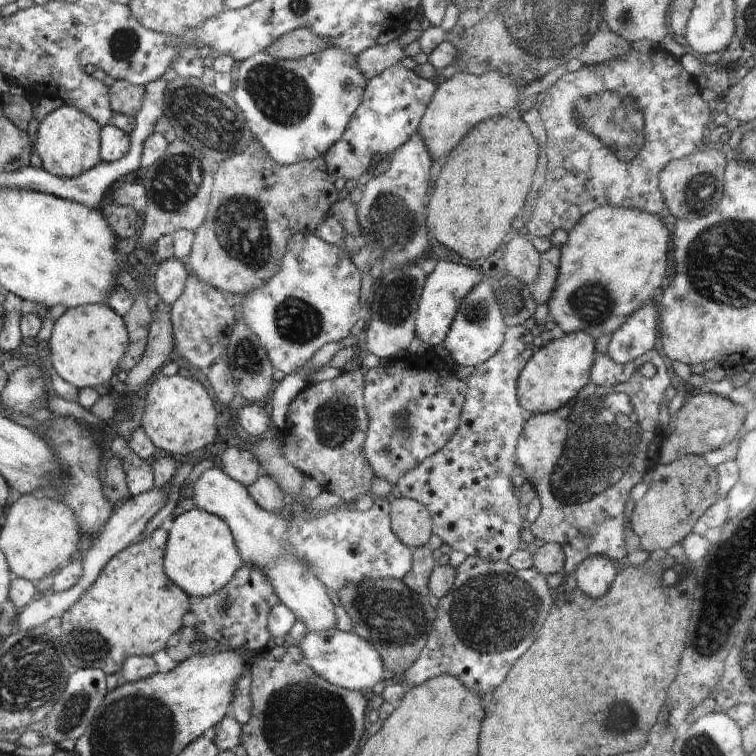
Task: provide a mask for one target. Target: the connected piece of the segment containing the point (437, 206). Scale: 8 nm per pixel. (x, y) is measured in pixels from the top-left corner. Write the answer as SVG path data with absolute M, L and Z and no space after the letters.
M520 114L492 117L476 124L446 155L447 161L443 166L446 172L444 176L440 172L434 181L434 188L425 208L426 226L430 237L436 238L440 244L468 260L486 258L493 254L503 243L506 230L510 228L514 216L521 214L526 194L530 192L538 152L539 146Z

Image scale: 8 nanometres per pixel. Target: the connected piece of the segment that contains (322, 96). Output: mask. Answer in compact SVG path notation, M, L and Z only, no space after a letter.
M338 48L296 60L274 58L264 51L241 61L232 98L268 156L278 164L291 165L322 157L342 138L362 102L366 83L356 56Z

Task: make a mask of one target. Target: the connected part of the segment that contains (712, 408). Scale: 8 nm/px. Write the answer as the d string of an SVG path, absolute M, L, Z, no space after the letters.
M703 392L689 397L678 411L676 426L663 441L659 464L667 465L686 455L701 456L705 452L714 452L732 442L745 420L749 407L737 405L725 396Z

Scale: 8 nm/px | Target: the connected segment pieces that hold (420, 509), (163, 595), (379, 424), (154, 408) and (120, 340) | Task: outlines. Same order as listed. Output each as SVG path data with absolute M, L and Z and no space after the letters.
M397 495L391 502L392 532L408 548L424 547L433 533L433 520L428 509L417 500Z
M159 527L144 540L123 548L104 565L98 578L80 596L80 600L60 616L57 635L62 640L68 660L76 668L95 668L106 675L116 674L130 656L152 656L158 650L166 650L170 636L182 629L184 615L192 607L193 598L166 576L163 565L166 543L167 531Z
M408 357L407 359L394 359L392 361L386 362L385 364L379 364L372 369L369 369L366 372L365 376L365 387L363 390L364 394L364 406L366 408L367 415L369 416L369 425L366 433L366 438L364 439L364 444L362 444L362 454L365 458L365 462L368 462L370 466L372 466L372 470L374 470L374 474L380 478L384 478L384 480L388 480L393 485L395 485L402 475L405 475L406 472L416 468L425 458L432 456L435 452L438 452L444 444L446 444L452 436L454 436L454 432L458 430L459 422L461 418L461 412L463 409L463 404L465 403L466 392L467 392L467 383L466 381L459 380L456 375L444 373L443 376L440 374L440 370L432 368L430 366L420 366L415 363L413 358Z
M178 373L172 376L158 375L150 384L145 403L141 426L159 454L180 454L185 459L188 454L219 439L216 427L219 407L202 383L193 377L183 377Z
M92 303L67 308L55 321L44 351L51 351L51 354L45 354L45 358L51 358L51 362L46 362L46 365L52 366L62 380L78 389L98 390L98 386L108 388L108 382L114 376L114 368L121 362L126 348L128 332L120 314L114 312L108 304Z

